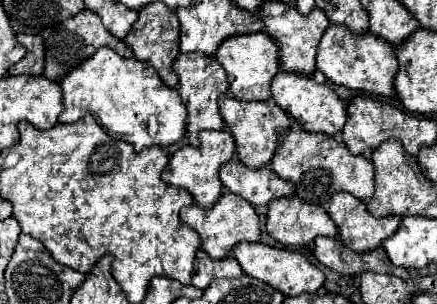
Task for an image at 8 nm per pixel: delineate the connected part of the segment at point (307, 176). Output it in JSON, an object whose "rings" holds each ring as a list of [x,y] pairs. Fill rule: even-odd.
{"rings":[[[298,128],[278,130],[278,148],[270,162],[272,170],[296,184],[296,194],[308,202],[328,208],[328,200],[334,192],[350,192],[360,200],[370,200],[374,194],[374,166],[362,154],[352,154],[344,144],[340,144],[334,136],[306,132]]]}

